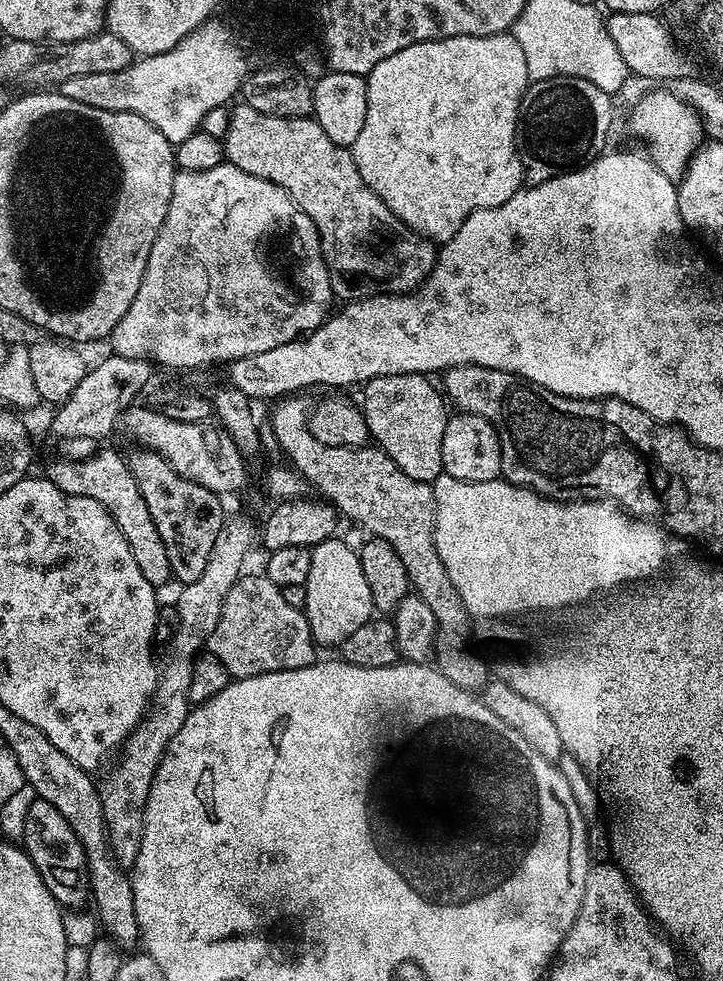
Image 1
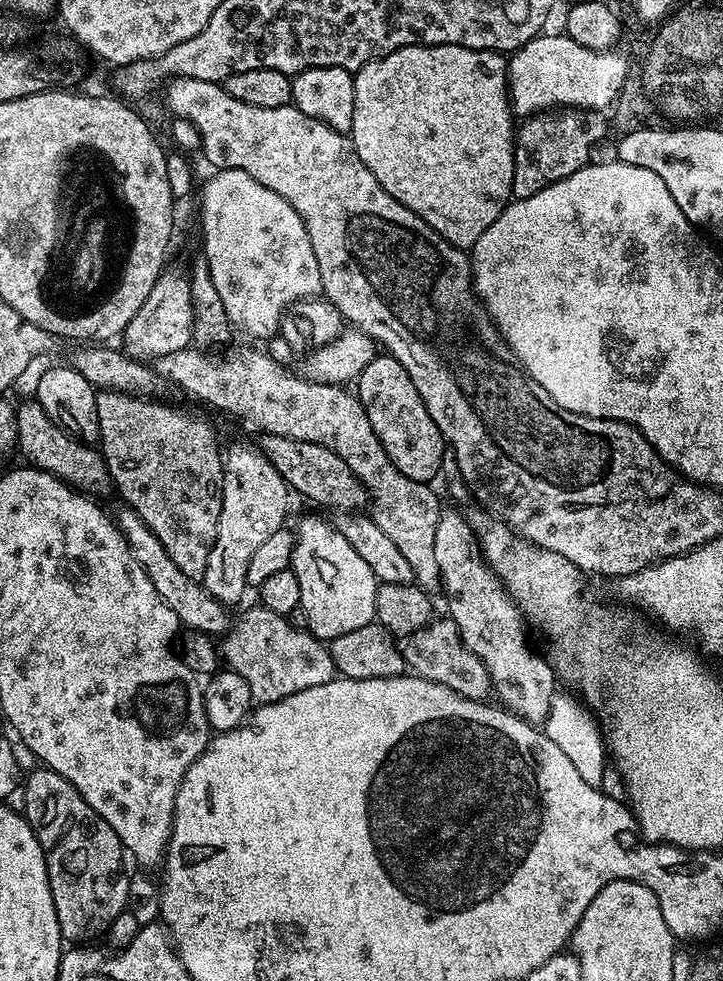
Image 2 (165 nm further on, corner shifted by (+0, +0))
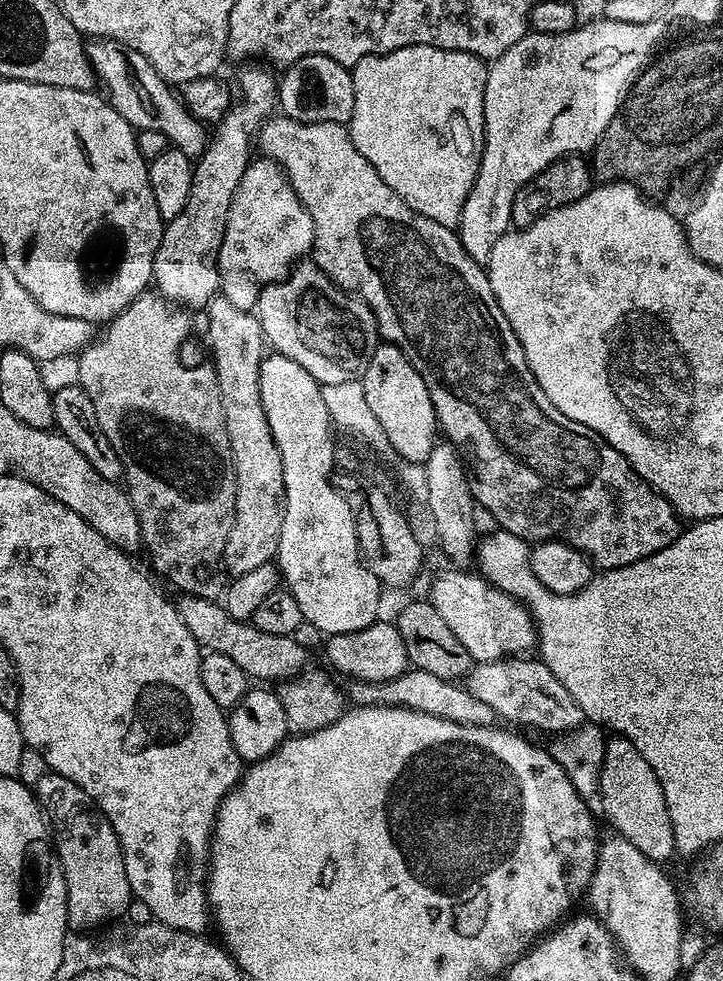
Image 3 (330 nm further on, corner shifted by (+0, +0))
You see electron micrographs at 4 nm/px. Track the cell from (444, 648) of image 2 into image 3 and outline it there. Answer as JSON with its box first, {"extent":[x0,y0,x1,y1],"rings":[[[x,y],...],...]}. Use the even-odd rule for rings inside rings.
{"extent":[466,656,584,732],"rings":[[[528,656],[509,657],[507,660],[496,661],[488,664],[476,664],[466,677],[466,687],[468,692],[472,693],[474,698],[480,702],[485,702],[505,723],[523,728],[530,726],[546,732],[563,732],[573,731],[583,723],[584,715],[580,708],[573,702],[572,695],[562,685],[558,678],[554,677],[554,672],[550,670],[544,662],[538,658]]]}

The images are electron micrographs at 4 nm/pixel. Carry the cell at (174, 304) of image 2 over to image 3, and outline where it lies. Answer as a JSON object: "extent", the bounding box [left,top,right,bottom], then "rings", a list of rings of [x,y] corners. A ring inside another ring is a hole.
{"extent":[152,66,278,310],"rings":[[[264,66],[241,67],[244,69],[240,72],[238,99],[220,117],[208,147],[195,161],[190,198],[186,198],[182,214],[165,223],[162,242],[154,258],[152,278],[155,291],[192,310],[207,309],[208,303],[220,292],[220,251],[226,222],[230,218],[230,206],[234,202],[238,182],[242,182],[242,176],[253,159],[254,138],[259,137],[261,126],[273,115],[278,104],[277,73],[267,67],[256,67]]]}

